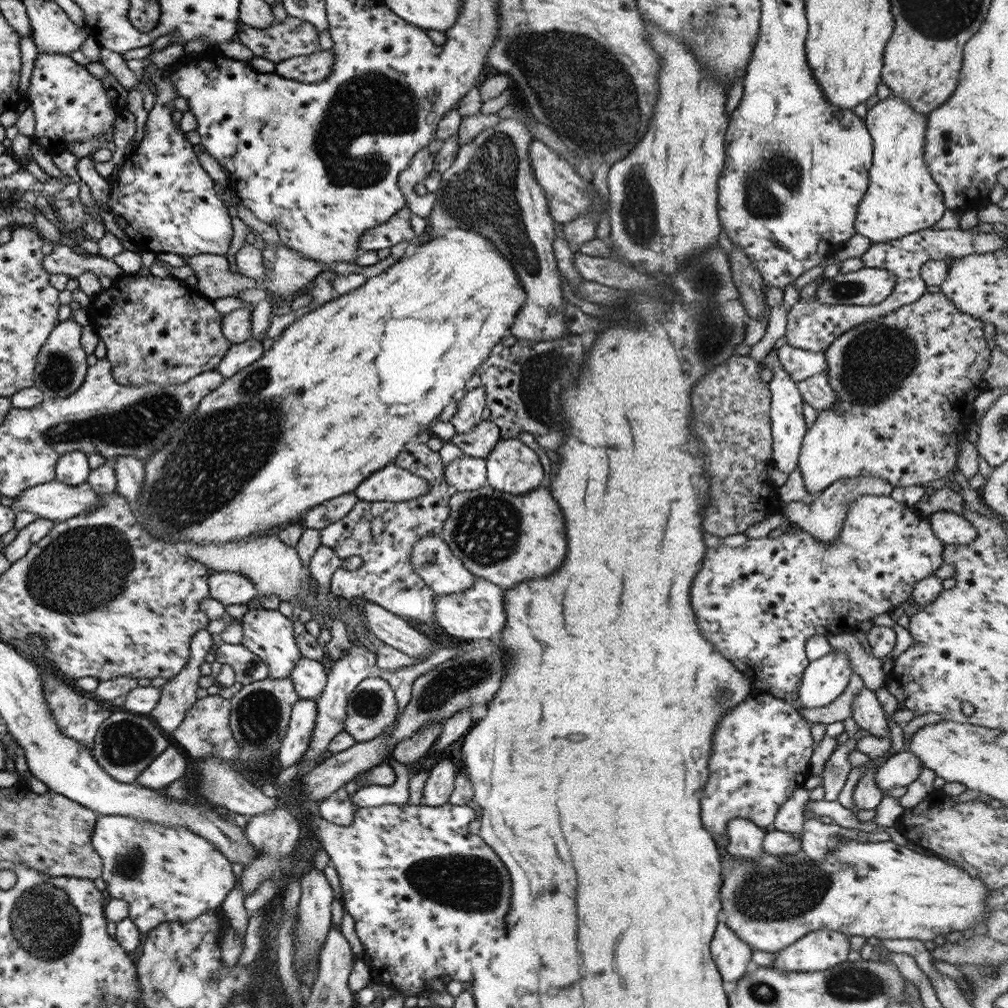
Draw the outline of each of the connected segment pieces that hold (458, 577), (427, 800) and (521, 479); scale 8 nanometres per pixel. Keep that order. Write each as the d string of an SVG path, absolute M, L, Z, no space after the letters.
M421 536L413 544L409 558L413 571L435 595L459 594L473 586L475 576L451 554L440 536Z
M448 758L435 764L423 785L423 805L435 807L447 803L453 792L455 774L455 768Z
M499 439L484 459L486 484L498 493L522 496L533 491L533 488L539 487L539 482L543 478L543 469L539 464L537 454L520 440Z

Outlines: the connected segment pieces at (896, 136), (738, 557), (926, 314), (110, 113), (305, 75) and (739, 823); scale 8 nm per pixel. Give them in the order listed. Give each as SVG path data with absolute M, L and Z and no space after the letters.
M889 94L866 110L864 122L871 136L872 155L865 195L857 204L852 223L854 233L867 238L870 244L878 244L930 229L946 208L923 157L926 116L917 114L905 100Z
M890 495L887 496L859 496L857 500L849 506L844 521L837 533L837 539L831 544L816 544L812 540L812 536L797 528L793 533L782 533L777 538L760 537L750 538L745 541L745 547L729 547L719 545L716 548L707 547L703 559L701 559L701 567L693 576L691 587L689 587L689 604L693 610L693 618L697 624L697 630L701 632L701 636L705 640L709 640L709 644L713 644L713 649L717 650L725 660L729 660L735 668L745 675L751 682L762 680L767 683L767 688L762 692L773 695L773 697L781 699L792 705L797 705L799 692L799 681L801 681L801 673L807 666L812 654L805 649L805 643L808 638L819 634L831 635L836 633L851 632L851 626L856 626L859 622L871 621L877 614L883 612L889 613L897 608L907 598L911 597L913 585L923 577L931 575L939 566L942 565L941 553L943 553L942 543L931 531L927 519L919 514L914 507L894 502Z
M939 291L937 294L925 293L913 303L895 308L893 312L888 312L885 316L879 316L875 320L861 322L861 324L857 324L837 336L824 350L828 385L835 391L837 400L833 402L831 408L818 412L814 422L809 428L806 428L796 464L808 494L814 496L839 478L857 475L883 478L893 487L921 486L929 482L934 486L954 488L949 476L953 471L959 470L956 462L957 445L961 444L959 439L966 436L967 429L973 423L972 402L980 394L978 384L987 369L989 353L991 353L989 350L990 341L983 338L982 326L981 320L977 320L965 312L959 312Z
M45 52L35 57L25 101L35 121L31 142L45 150L50 143L56 143L54 152L57 154L67 152L73 142L85 142L91 138L97 140L101 134L105 136L107 132L112 132L118 112L125 109L125 105L118 108L109 101L100 79L91 76L85 66L75 63L68 55Z
M316 50L308 55L293 56L274 63L274 73L289 80L304 83L317 83L327 79L333 67L333 54L330 50Z
M733 818L726 824L727 846L725 850L737 860L759 860L766 831L757 828L747 818Z

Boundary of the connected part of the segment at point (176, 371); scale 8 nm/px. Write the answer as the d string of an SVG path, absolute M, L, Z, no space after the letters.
M151 274L117 276L109 288L90 300L86 309L99 342L105 346L105 358L112 367L112 380L123 386L181 384L201 372L215 370L230 346L221 332L222 314L213 306L213 300L201 296L196 288L171 275L164 278Z

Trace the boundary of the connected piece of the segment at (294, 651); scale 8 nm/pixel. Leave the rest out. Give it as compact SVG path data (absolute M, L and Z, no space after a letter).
M252 609L243 614L239 619L242 628L241 644L255 654L257 658L261 658L267 666L267 678L271 680L279 680L279 678L287 678L293 670L293 666L302 656L295 645L293 636L293 625L291 620L283 616L277 609Z

